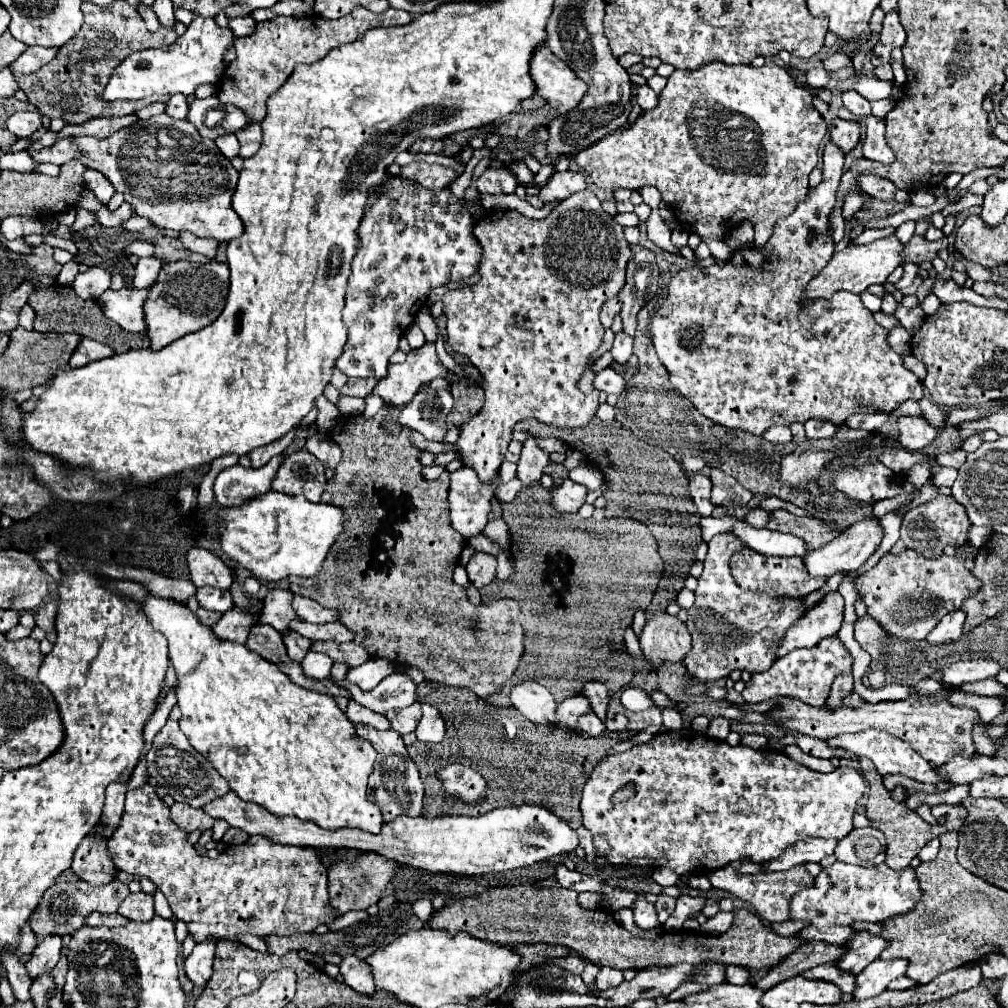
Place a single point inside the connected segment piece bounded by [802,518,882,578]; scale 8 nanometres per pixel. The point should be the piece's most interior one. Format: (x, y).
(848, 552)

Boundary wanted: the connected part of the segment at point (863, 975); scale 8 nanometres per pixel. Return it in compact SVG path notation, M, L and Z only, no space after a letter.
M874 960L860 974L856 974L856 990L852 992L854 1000L866 1000L878 996L886 990L890 980L904 976L908 962L900 960Z

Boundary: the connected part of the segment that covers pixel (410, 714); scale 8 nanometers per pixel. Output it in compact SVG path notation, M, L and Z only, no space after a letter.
M414 702L412 706L402 708L402 710L388 710L384 716L388 718L390 728L394 728L400 736L410 734L410 732L416 730L418 718L422 716L422 712L420 712L420 702Z

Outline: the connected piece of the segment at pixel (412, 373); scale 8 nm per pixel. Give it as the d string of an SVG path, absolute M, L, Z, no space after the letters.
M424 344L418 350L410 350L406 362L390 364L388 378L378 382L372 394L380 396L386 406L406 406L422 384L434 378L446 378L448 370L436 356L434 344Z

